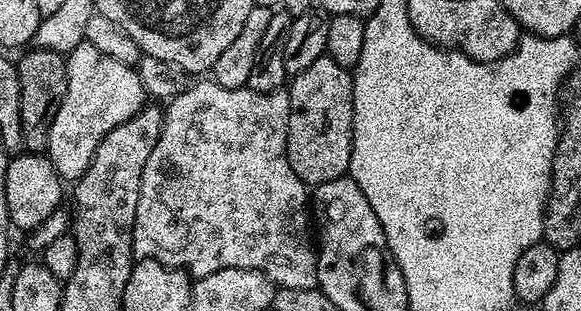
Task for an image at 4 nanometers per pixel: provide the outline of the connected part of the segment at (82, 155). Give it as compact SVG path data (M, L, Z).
M79 43L66 58L66 97L58 109L58 117L54 117L54 125L50 125L46 154L61 180L75 181L83 177L90 161L94 161L94 153L98 145L102 145L102 137L106 137L110 129L137 115L146 106L146 96L136 67L127 67L122 61L114 61L114 57L106 57L106 53L94 49L94 45Z

